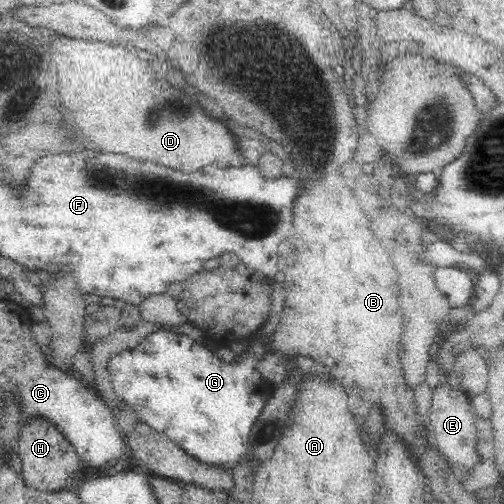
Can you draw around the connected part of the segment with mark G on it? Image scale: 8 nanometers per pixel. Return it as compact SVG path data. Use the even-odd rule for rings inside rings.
M158 330L146 336L134 350L112 356L106 370L110 373L116 394L126 406L132 406L140 422L166 435L178 448L200 463L224 469L232 474L244 458L256 465L250 432L268 401L268 396L264 394L264 379L258 371L258 362L268 352L262 339L263 337L256 336L250 340L239 361L228 363L220 361L216 355L210 353L202 340L194 341L187 335L177 334L176 331Z

